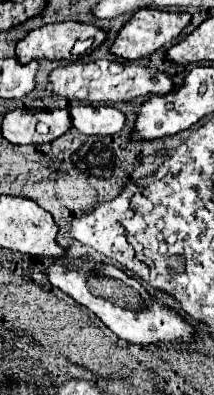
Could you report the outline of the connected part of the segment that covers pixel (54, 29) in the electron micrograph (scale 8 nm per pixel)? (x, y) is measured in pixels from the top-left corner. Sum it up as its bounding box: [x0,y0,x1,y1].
[16,22,106,64]

